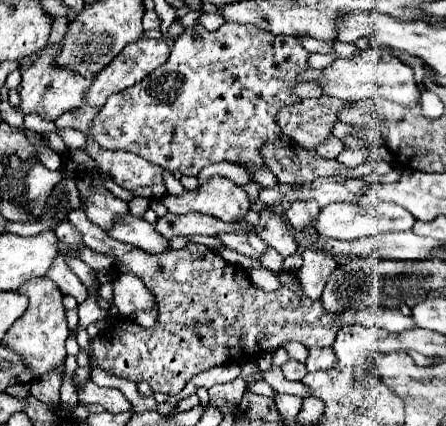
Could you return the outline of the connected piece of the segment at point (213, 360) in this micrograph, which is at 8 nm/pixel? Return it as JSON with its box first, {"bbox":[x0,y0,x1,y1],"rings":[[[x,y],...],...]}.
{"bbox":[67,209,413,395],"rings":[[[83,209],[69,211],[67,221],[81,233],[85,247],[99,251],[99,253],[115,255],[121,261],[121,265],[119,265],[121,271],[137,273],[137,277],[151,291],[155,291],[155,295],[159,299],[159,317],[157,317],[157,325],[153,329],[145,329],[127,317],[115,319],[109,325],[109,329],[105,329],[101,335],[91,339],[91,353],[93,353],[93,363],[99,369],[103,369],[111,375],[135,381],[135,383],[147,381],[149,387],[157,393],[165,393],[165,395],[179,393],[193,375],[197,375],[209,367],[225,365],[225,363],[233,363],[233,361],[241,361],[241,363],[257,361],[263,353],[275,351],[277,347],[281,347],[287,341],[297,341],[297,343],[303,343],[305,347],[315,347],[315,345],[329,347],[335,341],[337,331],[343,325],[383,327],[393,333],[413,327],[413,323],[401,311],[387,309],[387,307],[377,307],[377,309],[363,307],[357,311],[345,311],[339,315],[331,315],[323,309],[321,301],[311,301],[309,297],[305,297],[301,293],[301,287],[291,289],[287,285],[281,285],[277,291],[263,293],[263,289],[255,287],[249,281],[247,273],[241,267],[229,265],[215,251],[207,249],[205,245],[189,243],[187,247],[183,247],[179,251],[163,251],[157,255],[155,253],[141,253],[141,249],[111,239],[99,225],[93,225],[91,221],[87,221],[87,215]]]}

